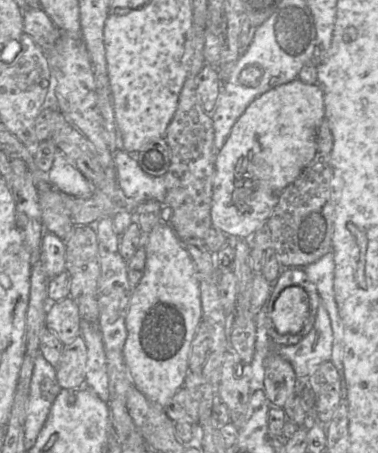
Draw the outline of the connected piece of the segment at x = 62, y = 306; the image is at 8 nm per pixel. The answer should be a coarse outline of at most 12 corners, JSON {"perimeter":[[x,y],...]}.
{"perimeter":[[70,297],[51,302],[45,321],[64,345],[80,335]]}

